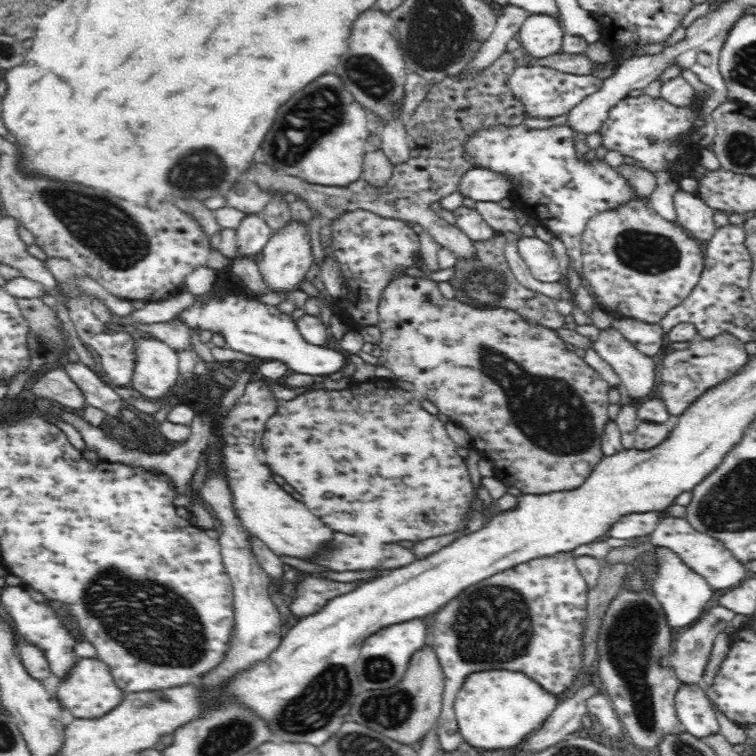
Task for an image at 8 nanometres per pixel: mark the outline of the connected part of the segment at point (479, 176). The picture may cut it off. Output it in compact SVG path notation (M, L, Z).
M488 168L468 170L460 186L464 197L476 202L500 202L509 198L510 185L508 176L492 172Z

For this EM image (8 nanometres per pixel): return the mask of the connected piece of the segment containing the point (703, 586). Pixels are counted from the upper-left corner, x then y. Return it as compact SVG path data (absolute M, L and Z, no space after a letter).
M661 546L658 548L658 573L656 573L655 585L652 587L656 599L661 603L662 611L666 615L670 629L688 627L701 619L704 608L712 597L714 597L714 587L710 587L708 580L694 569L690 569L688 564L682 562L670 548Z

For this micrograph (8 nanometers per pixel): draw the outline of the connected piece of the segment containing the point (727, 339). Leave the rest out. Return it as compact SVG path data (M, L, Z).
M728 332L717 334L714 338L697 338L687 349L667 354L662 360L662 365L658 366L660 380L662 380L662 388L658 389L669 414L680 416L708 389L714 388L720 382L732 378L736 372L740 372L746 366L748 357L744 342Z

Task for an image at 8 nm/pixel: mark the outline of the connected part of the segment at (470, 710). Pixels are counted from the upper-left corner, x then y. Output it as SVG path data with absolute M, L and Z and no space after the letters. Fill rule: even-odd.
M484 670L468 676L456 693L453 714L462 738L475 749L507 751L514 749L536 731L560 704L554 693L525 674L514 670Z

